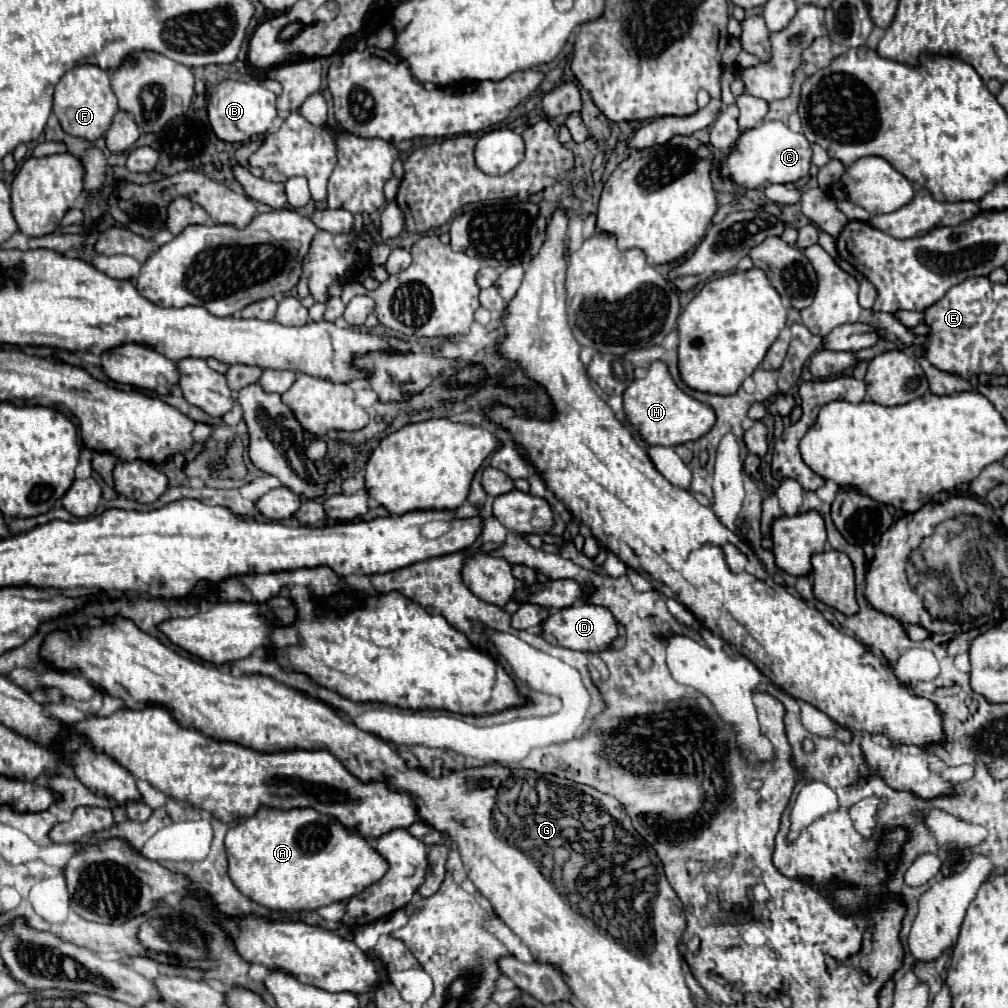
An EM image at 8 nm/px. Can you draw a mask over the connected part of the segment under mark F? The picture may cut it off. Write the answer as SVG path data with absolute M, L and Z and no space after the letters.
M78 65L70 69L54 89L54 115L62 129L72 137L82 137L90 143L104 137L118 111L116 95L110 87L110 73L96 65Z

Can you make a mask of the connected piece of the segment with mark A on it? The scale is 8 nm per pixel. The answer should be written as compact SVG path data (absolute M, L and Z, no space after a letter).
M260 807L260 811L226 833L228 873L234 885L252 901L284 913L316 911L336 901L348 901L362 893L368 885L380 881L388 871L388 861L358 833L346 829L338 819L322 815L316 809L276 809Z

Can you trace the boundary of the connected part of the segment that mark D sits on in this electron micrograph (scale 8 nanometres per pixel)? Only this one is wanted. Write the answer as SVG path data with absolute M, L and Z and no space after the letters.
M576 603L576 605L564 607L560 611L554 611L542 623L542 633L552 635L558 641L560 647L574 649L574 651L584 651L584 653L606 651L620 637L618 623L616 623L614 615L606 607L598 607L598 605L592 605L592 603Z

